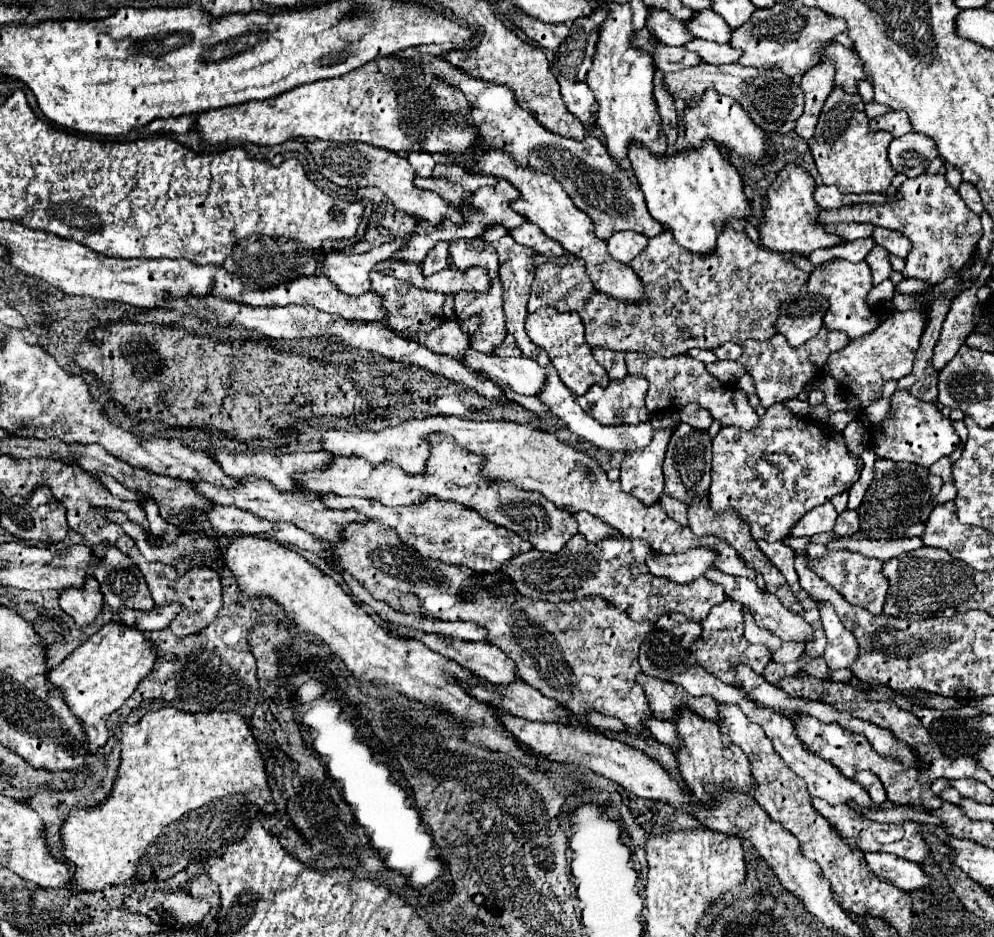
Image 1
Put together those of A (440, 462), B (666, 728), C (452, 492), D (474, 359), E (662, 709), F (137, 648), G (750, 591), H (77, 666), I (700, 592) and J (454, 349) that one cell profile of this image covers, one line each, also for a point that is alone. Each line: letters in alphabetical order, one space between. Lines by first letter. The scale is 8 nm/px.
A C
B
D
E
F H
G
I
J

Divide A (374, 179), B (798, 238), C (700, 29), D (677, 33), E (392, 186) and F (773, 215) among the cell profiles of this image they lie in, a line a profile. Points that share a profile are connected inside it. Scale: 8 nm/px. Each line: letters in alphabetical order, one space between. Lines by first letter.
A E
B F
C
D

